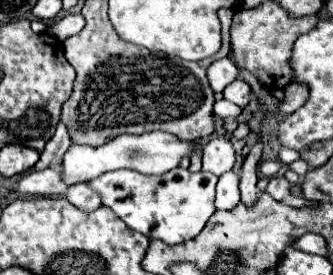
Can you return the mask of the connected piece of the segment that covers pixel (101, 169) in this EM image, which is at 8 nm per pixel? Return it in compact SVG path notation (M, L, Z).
M152 131L152 133L140 133L140 135L118 135L116 139L100 147L70 145L70 149L64 155L64 181L68 185L82 183L82 181L96 179L106 171L116 171L116 169L132 169L146 175L162 175L178 167L180 161L184 157L190 157L196 149L202 149L198 141L182 143L182 139L176 139L176 135L172 137L164 131Z

